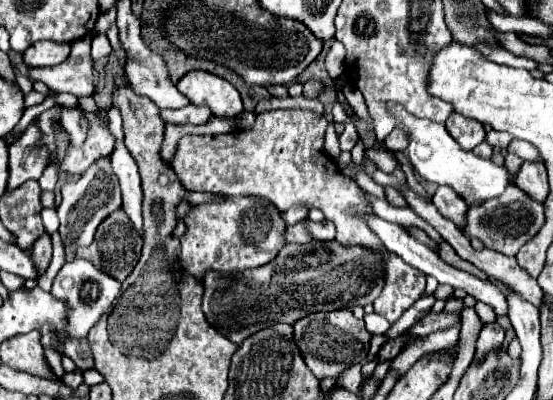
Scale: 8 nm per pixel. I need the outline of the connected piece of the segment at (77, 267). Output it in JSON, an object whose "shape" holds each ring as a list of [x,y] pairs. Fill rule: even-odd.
{"shape":[[[77,258],[75,262],[69,262],[59,270],[51,292],[55,298],[67,302],[67,306],[69,306],[69,334],[71,334],[71,338],[83,338],[97,324],[99,316],[109,308],[109,304],[119,296],[121,282],[117,282],[113,276],[97,270],[91,262]],[[93,284],[99,290],[97,298],[91,298],[91,294],[89,294]]]}

